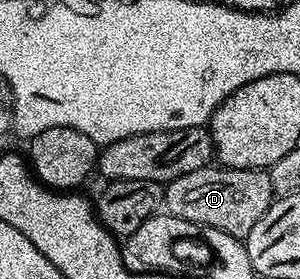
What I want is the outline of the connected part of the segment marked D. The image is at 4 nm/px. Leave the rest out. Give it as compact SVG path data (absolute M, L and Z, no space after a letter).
M205 166L171 180L164 189L163 207L169 216L214 226L214 230L226 230L226 234L244 240L258 226L258 218L266 214L273 199L272 183L265 169Z

